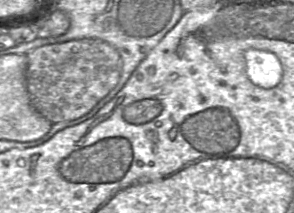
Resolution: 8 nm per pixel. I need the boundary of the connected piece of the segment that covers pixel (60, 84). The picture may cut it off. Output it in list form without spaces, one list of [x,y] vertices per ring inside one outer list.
[[[100,39],[38,47],[27,53],[26,82],[31,103],[53,124],[76,120],[91,111],[117,85],[122,67],[119,52]]]

